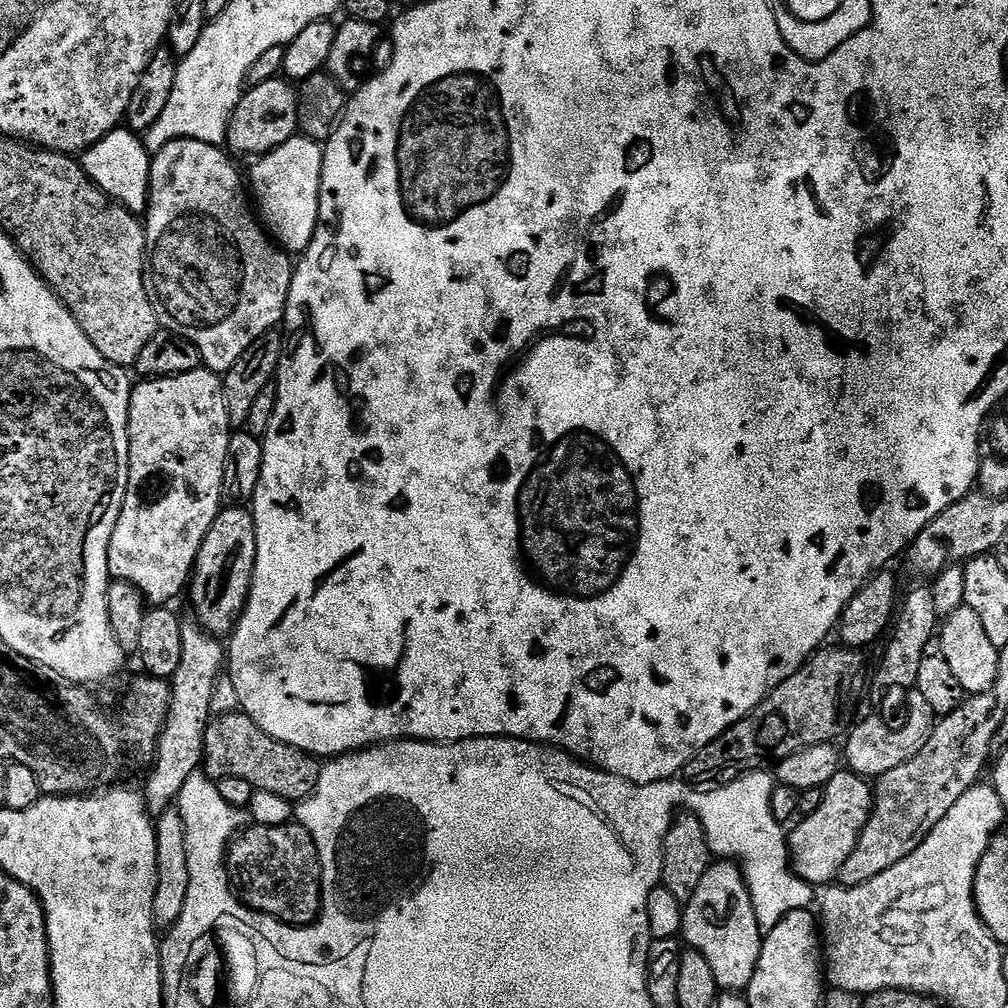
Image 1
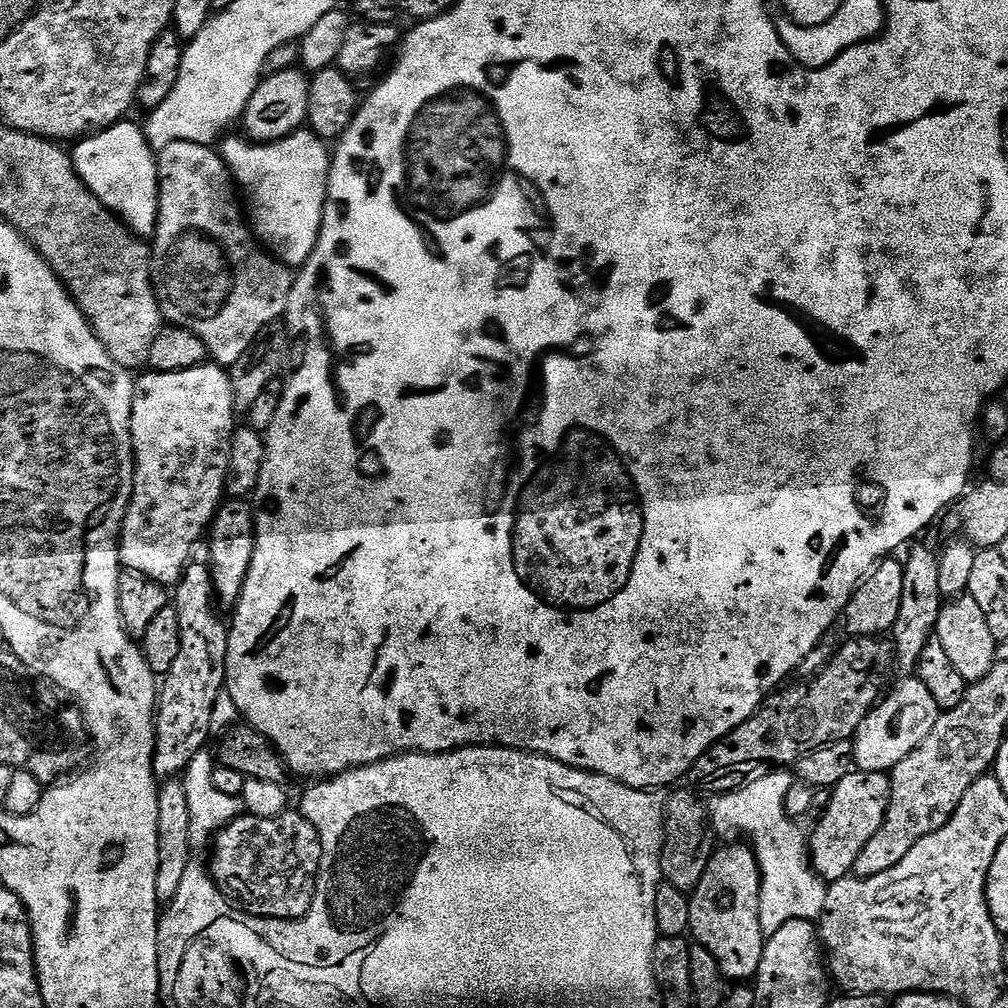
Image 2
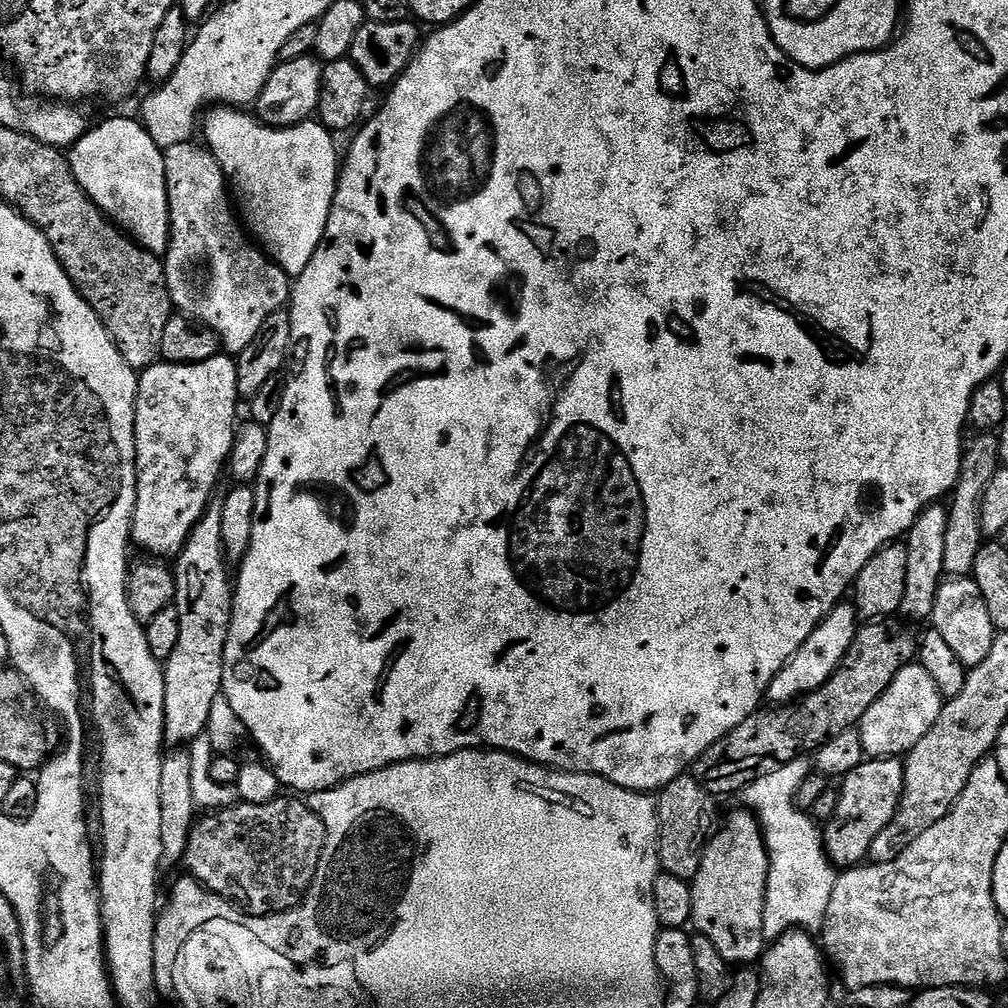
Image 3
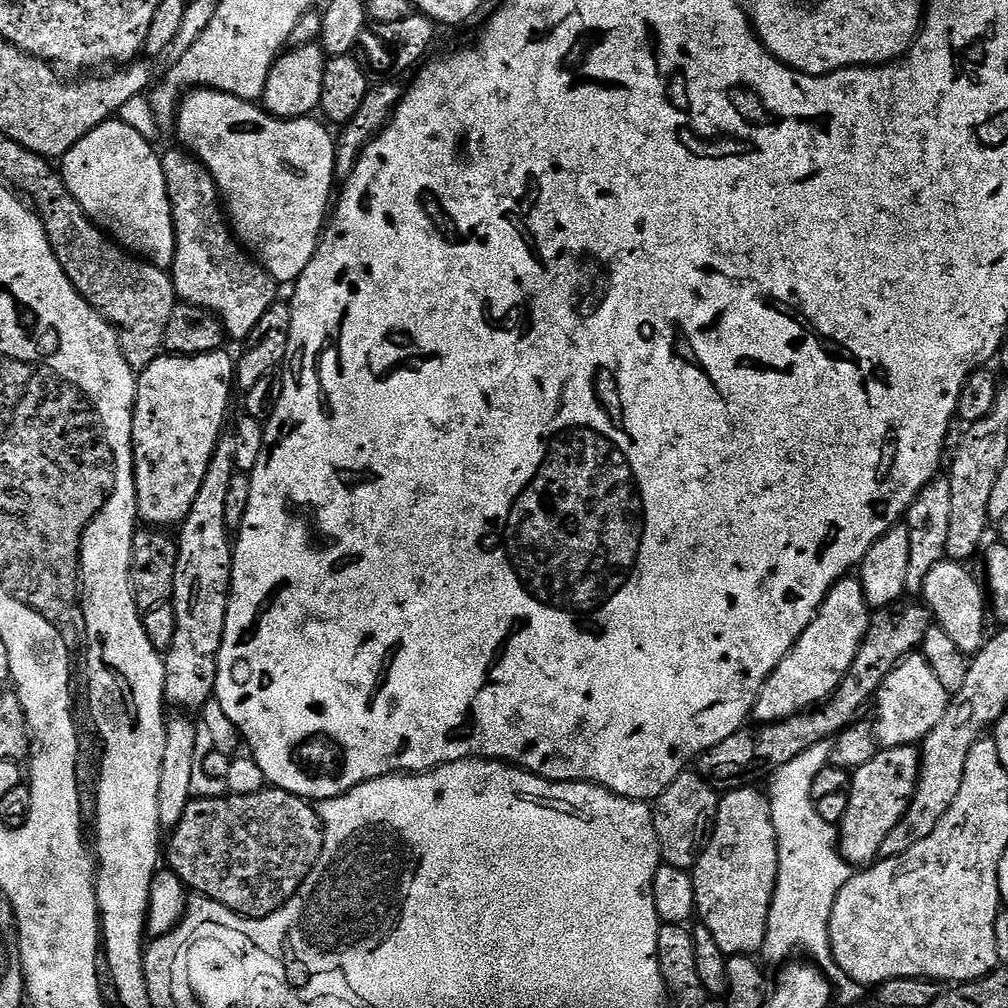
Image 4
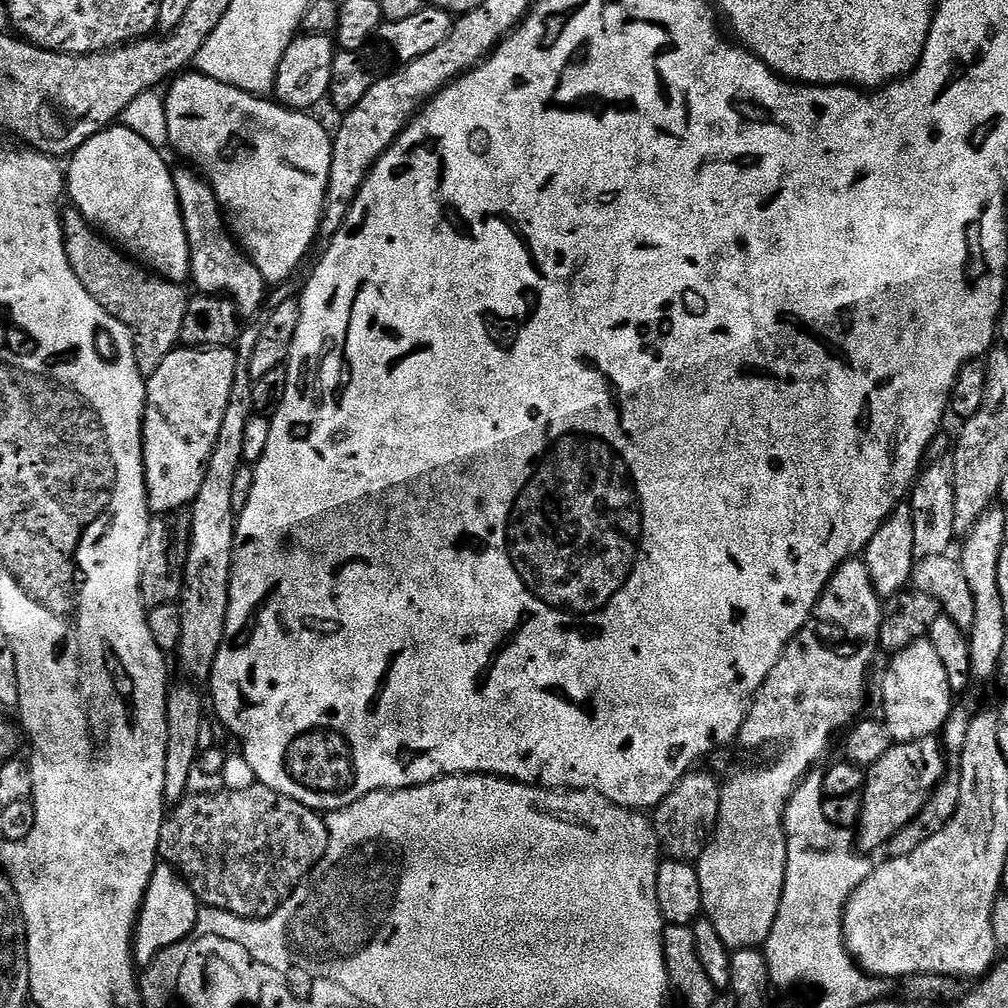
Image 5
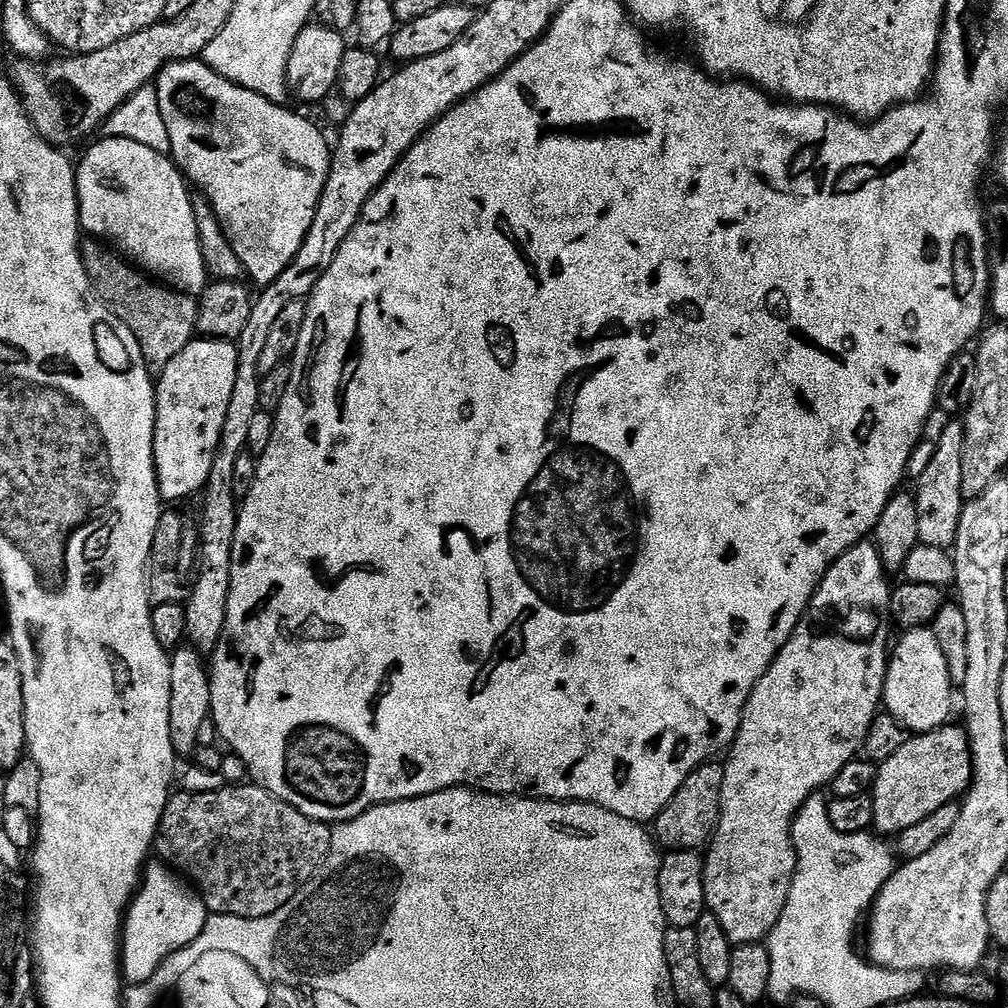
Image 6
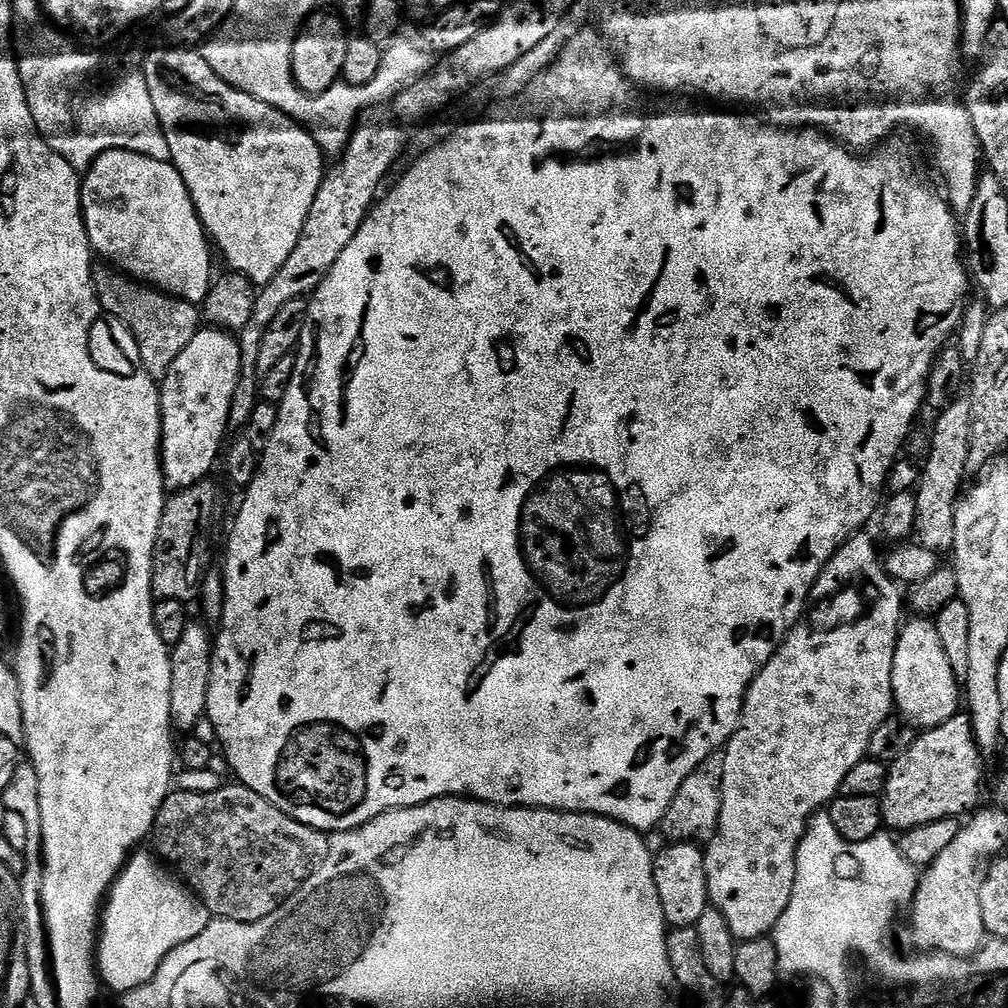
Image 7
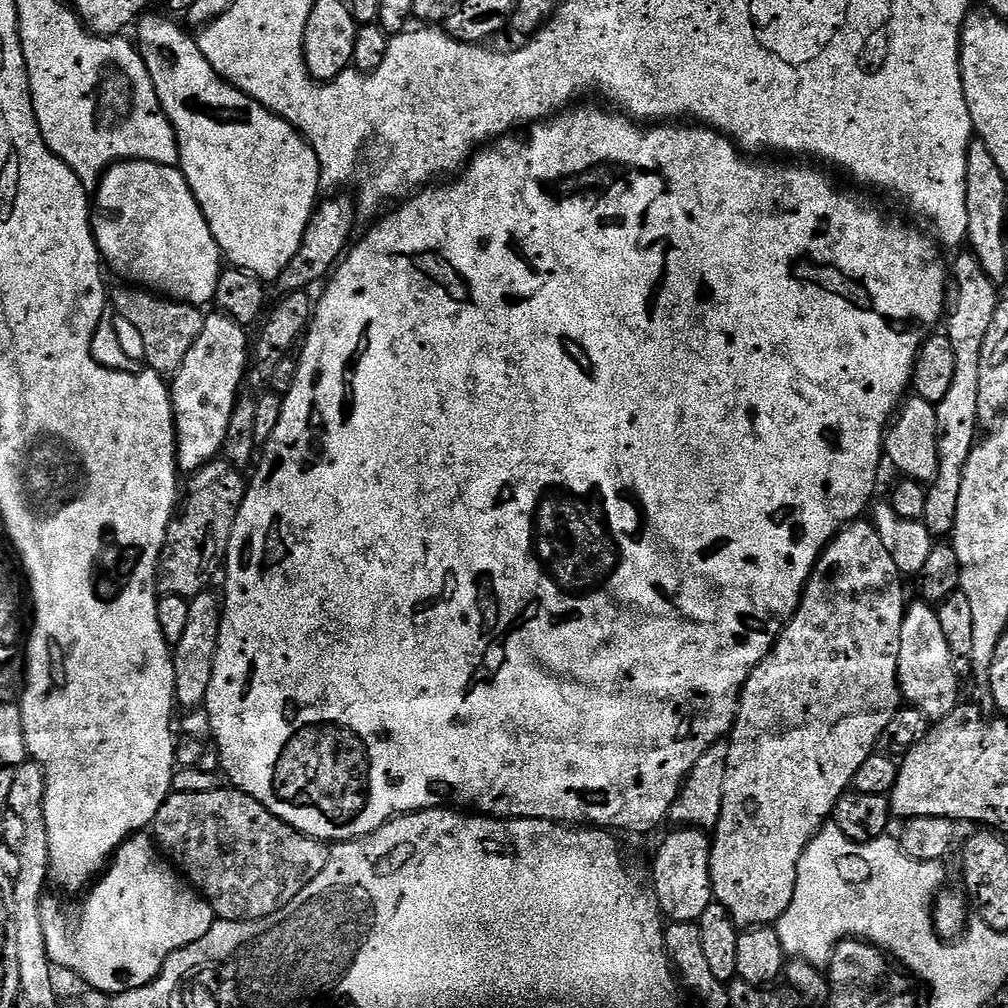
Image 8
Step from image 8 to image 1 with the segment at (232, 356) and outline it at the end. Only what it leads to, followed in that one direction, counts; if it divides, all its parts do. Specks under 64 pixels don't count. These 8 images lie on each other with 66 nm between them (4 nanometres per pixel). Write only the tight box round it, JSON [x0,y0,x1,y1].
[108,366,233,606]

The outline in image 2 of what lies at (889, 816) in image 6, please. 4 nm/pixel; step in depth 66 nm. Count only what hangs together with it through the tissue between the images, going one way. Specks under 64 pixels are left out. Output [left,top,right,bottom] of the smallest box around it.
[807,770,891,882]

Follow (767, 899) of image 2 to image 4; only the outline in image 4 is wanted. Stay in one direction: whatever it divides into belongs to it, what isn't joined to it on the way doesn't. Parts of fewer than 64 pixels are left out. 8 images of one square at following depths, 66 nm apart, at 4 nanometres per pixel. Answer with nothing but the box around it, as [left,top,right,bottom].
[763,740,862,1004]

